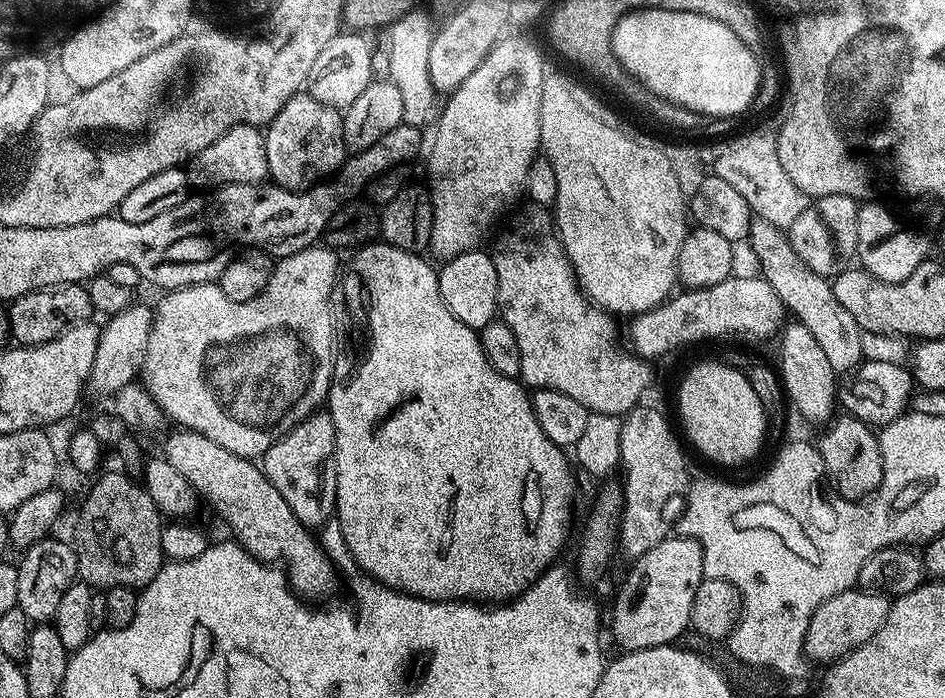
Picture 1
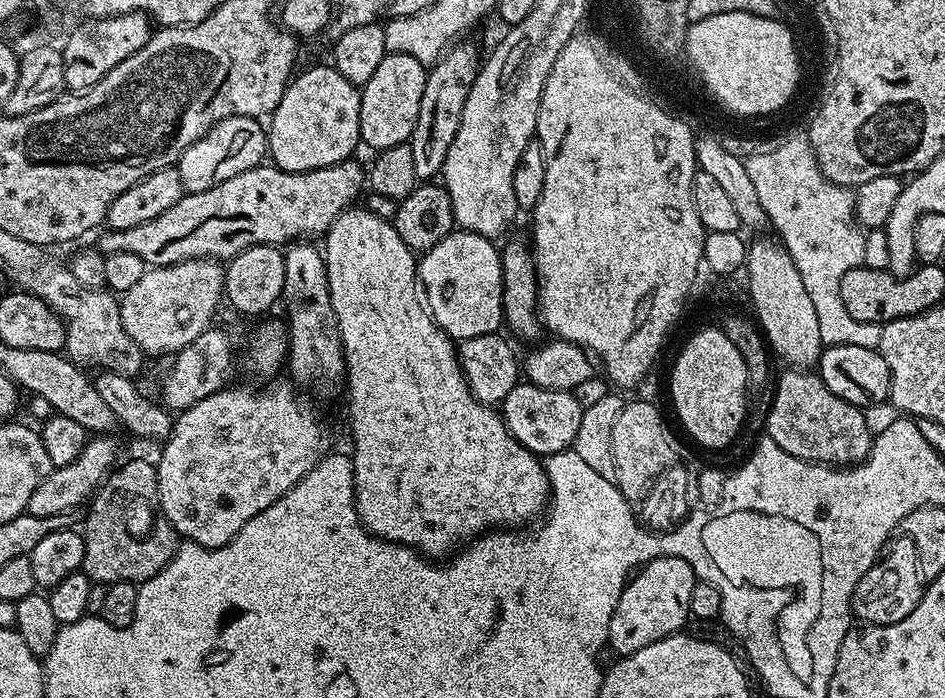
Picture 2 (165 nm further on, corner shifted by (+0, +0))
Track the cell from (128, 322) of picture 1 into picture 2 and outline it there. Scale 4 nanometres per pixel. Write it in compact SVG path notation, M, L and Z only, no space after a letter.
M211 258L203 260L183 260L170 266L161 268L152 266L146 274L130 290L126 290L120 297L120 313L122 326L130 338L139 346L141 353L170 352L177 354L184 347L189 346L208 328L213 327L216 316L216 307L222 304L224 290L224 268Z

